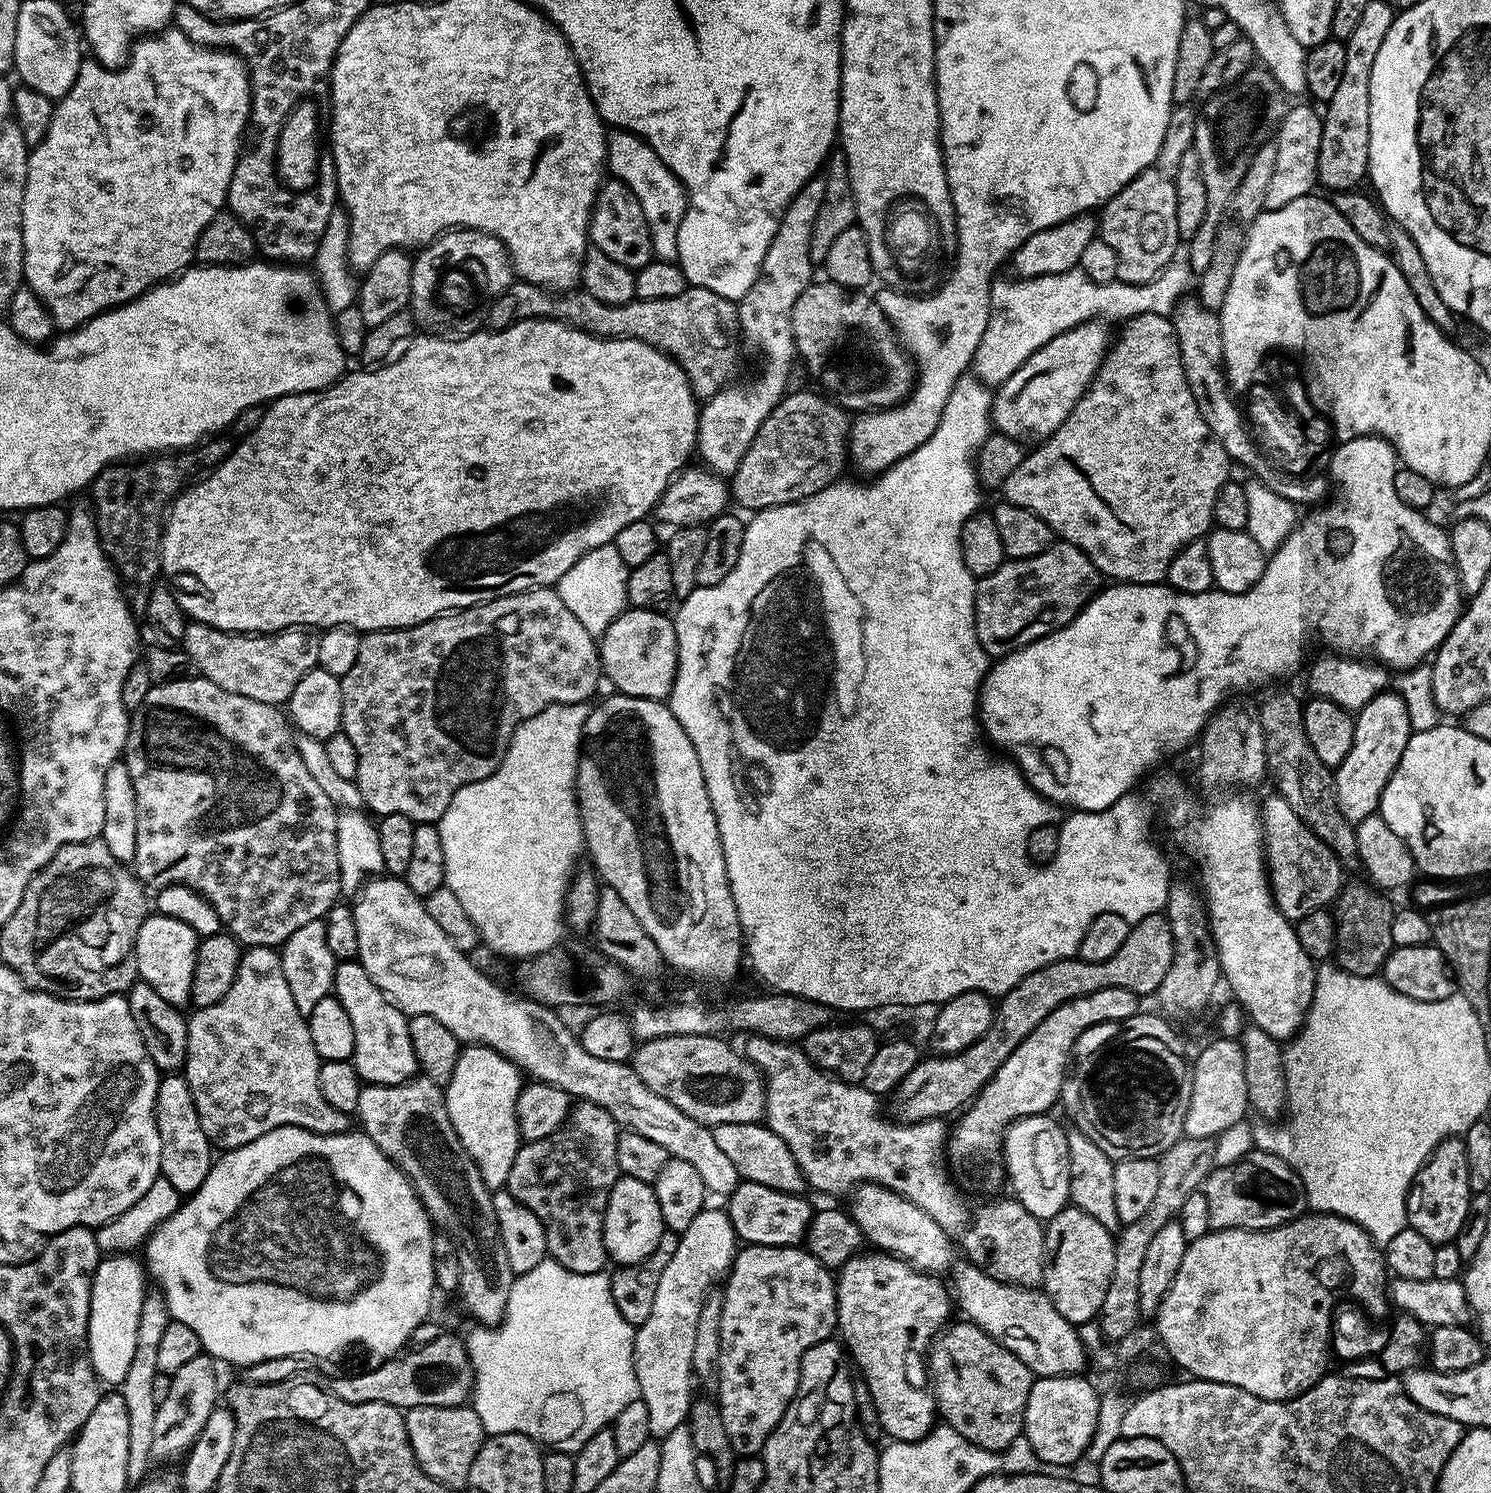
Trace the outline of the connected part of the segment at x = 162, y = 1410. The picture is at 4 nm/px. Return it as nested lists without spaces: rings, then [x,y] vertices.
[[[201,1354],[184,1363],[171,1375],[170,1394],[166,1394],[166,1398],[162,1398],[156,1406],[153,1461],[178,1460],[192,1447],[202,1426],[206,1426],[206,1418],[210,1418],[212,1411],[218,1407],[216,1368],[217,1361],[207,1354]]]

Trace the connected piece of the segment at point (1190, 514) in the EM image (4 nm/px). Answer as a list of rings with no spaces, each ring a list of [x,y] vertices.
[[[1138,314],[1137,316],[1131,316],[1129,320],[1123,321],[1122,327],[1124,328],[1120,332],[1120,337],[1111,341],[1108,354],[1104,357],[1102,366],[1096,372],[1095,378],[1092,380],[1092,385],[1085,392],[1084,397],[1074,406],[1074,410],[1066,418],[1066,422],[1062,422],[1062,426],[1058,426],[1058,430],[1047,437],[1039,446],[1025,455],[1024,460],[1019,466],[1014,469],[1014,474],[1010,474],[1010,478],[1006,478],[1002,489],[1003,499],[1009,504],[1014,506],[1022,506],[1026,510],[1030,510],[1034,514],[1038,514],[1038,518],[1042,518],[1042,522],[1046,522],[1052,528],[1053,533],[1061,541],[1073,544],[1078,550],[1085,552],[1090,558],[1090,562],[1098,569],[1101,577],[1111,578],[1116,582],[1123,582],[1125,584],[1158,584],[1161,583],[1168,575],[1168,567],[1170,562],[1174,562],[1174,558],[1190,543],[1191,540],[1201,539],[1213,527],[1212,523],[1212,511],[1214,510],[1214,498],[1218,498],[1218,490],[1224,484],[1225,480],[1229,479],[1230,461],[1226,450],[1222,450],[1222,442],[1218,442],[1218,438],[1214,438],[1214,434],[1210,430],[1210,426],[1206,426],[1206,418],[1202,418],[1202,413],[1198,410],[1198,402],[1194,402],[1194,394],[1190,394],[1190,382],[1186,382],[1186,370],[1182,366],[1182,354],[1180,353],[1180,343],[1176,337],[1176,331],[1172,325],[1171,319],[1167,316],[1159,316],[1158,314]]]

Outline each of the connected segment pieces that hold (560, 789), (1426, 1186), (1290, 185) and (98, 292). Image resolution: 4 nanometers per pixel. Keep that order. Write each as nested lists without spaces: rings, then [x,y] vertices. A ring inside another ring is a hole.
[[[587,703],[550,704],[546,710],[534,714],[529,720],[523,720],[514,730],[512,741],[508,744],[498,770],[494,770],[490,778],[482,778],[478,782],[462,786],[462,790],[454,794],[450,806],[444,811],[444,817],[438,822],[442,834],[442,854],[446,854],[444,883],[450,890],[454,890],[454,895],[458,897],[458,902],[462,902],[466,914],[470,914],[470,922],[474,922],[481,941],[485,945],[488,943],[500,956],[516,956],[515,958],[537,956],[557,947],[561,943],[560,935],[566,932],[564,897],[568,894],[568,885],[574,875],[572,862],[579,852],[581,855],[584,843],[584,827],[580,824],[580,801],[576,799],[576,767],[580,761],[580,745],[584,742],[584,723],[589,711]]]
[[[1463,1139],[1443,1140],[1418,1170],[1412,1187],[1408,1189],[1407,1227],[1418,1230],[1422,1238],[1434,1245],[1451,1244],[1468,1213],[1470,1193],[1466,1178],[1466,1146]]]
[[[1296,102],[1296,104],[1287,109],[1280,123],[1274,132],[1274,143],[1278,150],[1278,159],[1274,162],[1274,174],[1270,177],[1270,187],[1266,189],[1266,202],[1264,207],[1267,210],[1278,210],[1282,206],[1290,206],[1290,202],[1294,202],[1298,198],[1309,195],[1313,191],[1312,187],[1317,187],[1316,167],[1318,166],[1318,150],[1322,142],[1322,126],[1324,125],[1321,113],[1315,112],[1311,108],[1313,105],[1300,104],[1304,102]]]
[[[169,26],[162,32],[145,35],[143,38],[137,39],[132,46],[132,54],[128,57],[127,64],[123,68],[115,70],[104,68],[94,59],[81,63],[78,70],[78,78],[74,82],[74,86],[69,90],[68,95],[59,101],[53,107],[52,121],[50,122],[50,130],[46,130],[46,138],[41,144],[35,145],[28,153],[28,173],[26,174],[26,186],[24,187],[24,201],[22,202],[22,242],[24,243],[24,284],[30,290],[34,290],[34,294],[38,294],[38,298],[42,298],[42,302],[48,308],[48,313],[52,315],[52,321],[60,330],[75,330],[80,325],[85,324],[88,320],[92,320],[102,312],[108,311],[109,308],[115,308],[117,304],[128,304],[131,300],[135,300],[137,296],[147,292],[148,289],[156,287],[158,284],[164,283],[180,275],[193,263],[196,255],[196,243],[202,234],[202,230],[206,230],[206,226],[210,222],[210,218],[214,218],[225,207],[228,198],[228,187],[230,186],[230,178],[234,174],[234,166],[236,159],[240,157],[242,151],[242,143],[240,139],[245,139],[246,129],[250,124],[252,115],[252,83],[248,80],[248,70],[243,60],[231,50],[221,50],[218,48],[204,48],[200,44],[190,42],[190,38],[186,38],[186,34],[182,34],[174,26]]]

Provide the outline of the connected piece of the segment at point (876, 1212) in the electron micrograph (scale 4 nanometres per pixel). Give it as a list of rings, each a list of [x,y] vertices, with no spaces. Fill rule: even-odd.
[[[862,1184],[851,1193],[850,1199],[851,1218],[873,1249],[897,1256],[921,1272],[933,1274],[944,1274],[958,1257],[957,1249],[946,1230],[942,1230],[942,1226],[938,1226],[938,1222],[934,1222],[926,1210],[914,1206],[914,1202],[905,1200],[897,1192],[883,1188],[880,1184]]]

